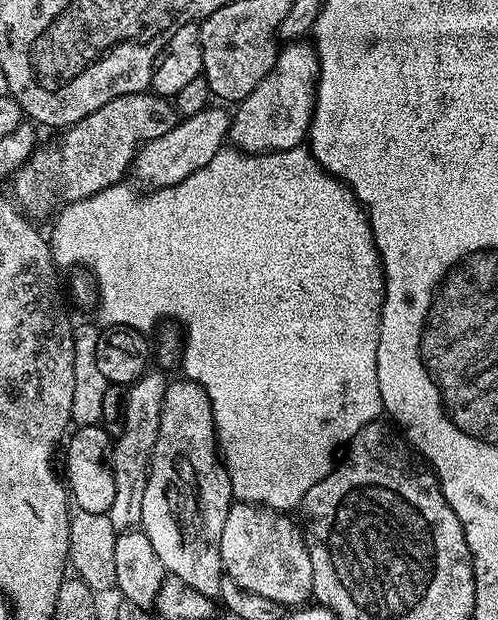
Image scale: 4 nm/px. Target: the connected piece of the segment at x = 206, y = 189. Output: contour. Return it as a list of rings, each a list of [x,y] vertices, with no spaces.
[[[305,145],[274,150],[270,154],[245,154],[237,148],[223,148],[212,156],[212,160],[208,160],[208,164],[204,164],[204,168],[192,172],[192,176],[180,180],[180,184],[175,186],[160,186],[143,192],[126,185],[109,186],[104,188],[104,192],[96,192],[96,196],[69,202],[57,211],[54,227],[48,230],[55,266],[65,268],[79,262],[80,267],[89,271],[97,286],[97,321],[103,327],[127,326],[150,332],[169,320],[184,328],[180,370],[186,373],[183,375],[189,381],[197,382],[200,388],[204,388],[212,404],[216,441],[221,461],[230,477],[234,498],[240,502],[252,502],[255,506],[265,506],[267,510],[297,511],[308,488],[330,474],[340,451],[356,436],[356,432],[370,422],[379,421],[383,413],[380,384],[376,384],[376,344],[380,336],[386,282],[382,278],[382,259],[378,257],[365,210],[356,200],[353,190],[329,174]]]

